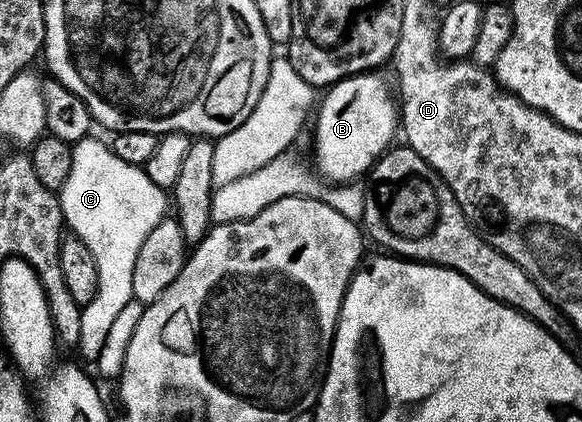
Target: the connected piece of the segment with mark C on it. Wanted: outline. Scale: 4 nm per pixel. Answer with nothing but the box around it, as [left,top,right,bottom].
[58,135,170,363]

